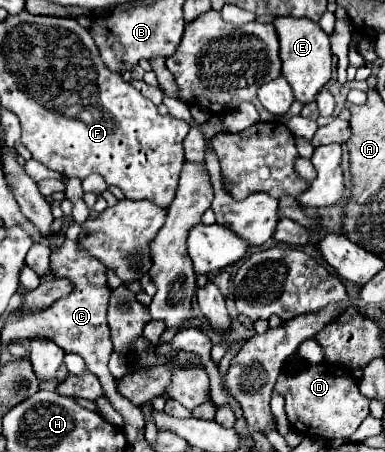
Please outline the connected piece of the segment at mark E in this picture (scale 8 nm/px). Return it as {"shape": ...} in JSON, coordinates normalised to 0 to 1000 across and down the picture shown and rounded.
{"shape":[[[714,40],[709,53],[719,62],[730,93],[730,137],[735,137],[730,164],[756,186],[766,221],[777,221],[782,230],[803,230],[818,221],[829,199],[860,173],[855,80],[829,62],[829,53],[797,40]]]}

